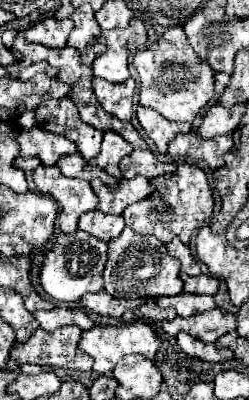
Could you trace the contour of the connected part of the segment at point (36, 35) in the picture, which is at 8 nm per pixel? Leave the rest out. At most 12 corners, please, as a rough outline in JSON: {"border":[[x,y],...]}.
{"border":[[46,18],[22,32],[26,42],[64,48],[72,20]]}

